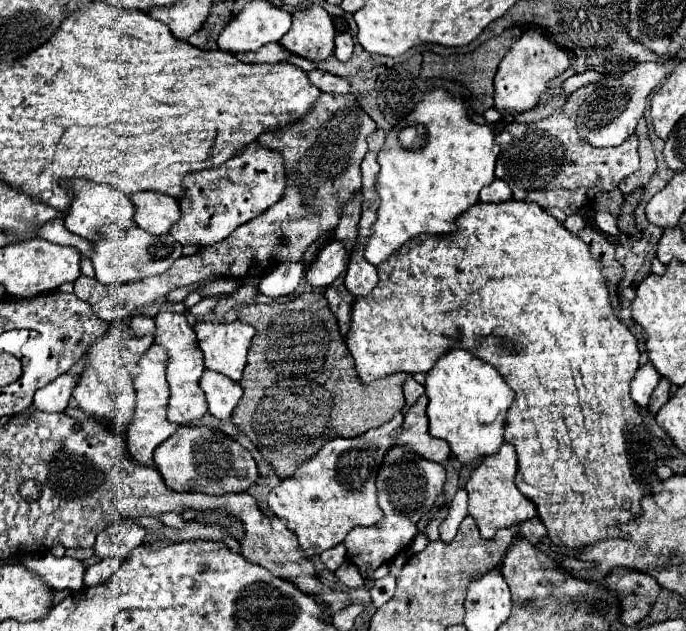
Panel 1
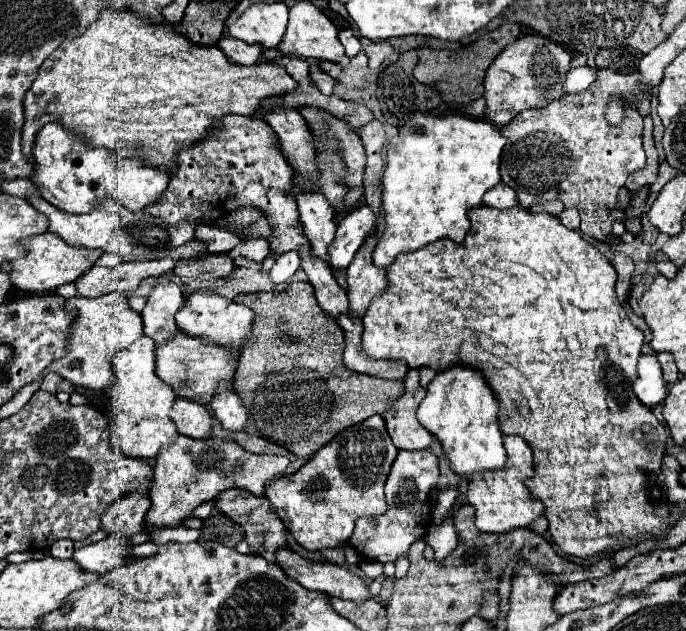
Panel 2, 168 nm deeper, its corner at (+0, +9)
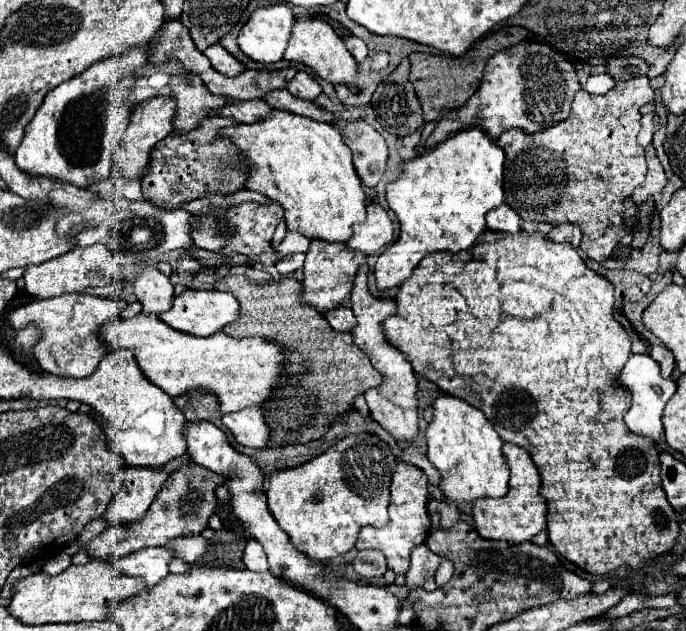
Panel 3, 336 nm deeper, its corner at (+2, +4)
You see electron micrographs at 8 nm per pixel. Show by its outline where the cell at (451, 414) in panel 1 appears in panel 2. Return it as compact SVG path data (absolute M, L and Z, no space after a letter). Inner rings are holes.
M452 366L438 372L436 378L428 384L428 394L418 408L418 420L442 442L452 470L470 478L478 472L498 470L506 462L498 410L500 402L480 370L468 366Z

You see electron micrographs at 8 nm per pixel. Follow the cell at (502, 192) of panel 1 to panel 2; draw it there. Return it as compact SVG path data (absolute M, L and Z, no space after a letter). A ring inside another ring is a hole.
M500 182L498 186L490 188L484 194L484 204L486 206L492 206L492 208L498 208L498 210L506 210L506 208L516 206L518 200L516 200L514 190L510 190L510 186L506 186L504 182Z

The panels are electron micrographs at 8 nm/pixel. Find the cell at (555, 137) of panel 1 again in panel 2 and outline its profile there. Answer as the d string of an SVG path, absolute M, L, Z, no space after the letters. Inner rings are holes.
M600 70L598 80L588 90L562 96L558 98L558 102L550 102L550 106L544 106L542 110L524 110L522 114L518 114L518 118L514 118L514 122L500 128L502 136L508 140L506 150L502 150L500 176L502 182L516 192L520 206L530 208L538 202L562 200L566 208L576 208L580 212L580 230L596 240L604 240L610 234L612 222L624 220L624 212L616 208L618 190L624 186L630 172L636 172L646 164L642 150L642 116L632 106L620 126L610 126L604 120L604 106L612 94L634 100L640 94L638 90L642 90L638 86L638 80L638 72L618 74L612 70Z

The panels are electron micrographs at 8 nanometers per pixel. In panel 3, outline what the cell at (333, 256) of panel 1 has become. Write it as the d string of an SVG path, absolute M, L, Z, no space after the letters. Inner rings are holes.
M368 205L368 219L364 223L354 225L354 235L348 241L352 251L364 251L368 255L386 247L394 237L394 227L388 213L378 205Z

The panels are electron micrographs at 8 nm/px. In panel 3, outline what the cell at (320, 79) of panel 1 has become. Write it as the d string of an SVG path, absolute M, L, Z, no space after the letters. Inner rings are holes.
M304 71L296 73L296 77L288 83L286 87L292 95L296 95L298 99L308 99L308 101L314 101L320 93L322 93L322 87Z

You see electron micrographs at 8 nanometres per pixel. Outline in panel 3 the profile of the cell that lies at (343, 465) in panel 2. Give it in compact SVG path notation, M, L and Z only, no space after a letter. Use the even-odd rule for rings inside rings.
M348 435L298 467L274 471L266 489L268 507L298 551L328 561L348 553L362 527L384 527L388 523L386 507L394 469L396 457L378 435Z

